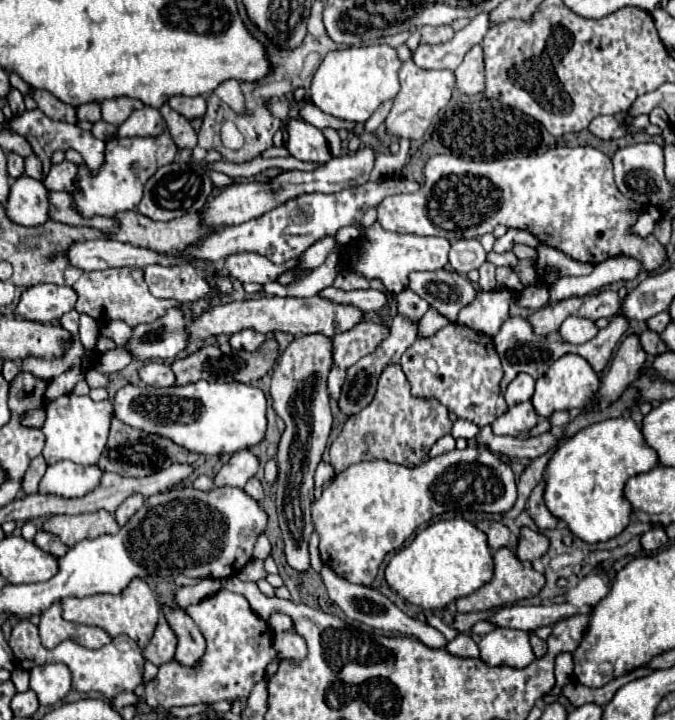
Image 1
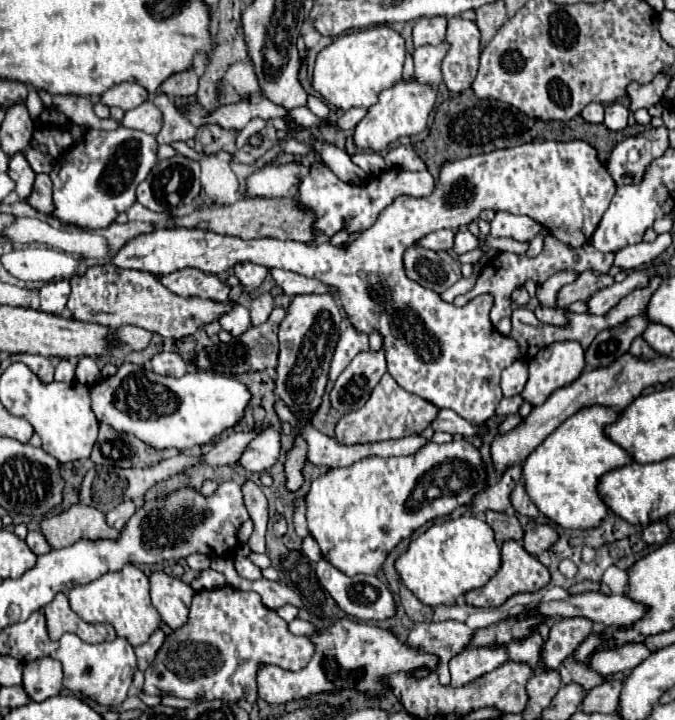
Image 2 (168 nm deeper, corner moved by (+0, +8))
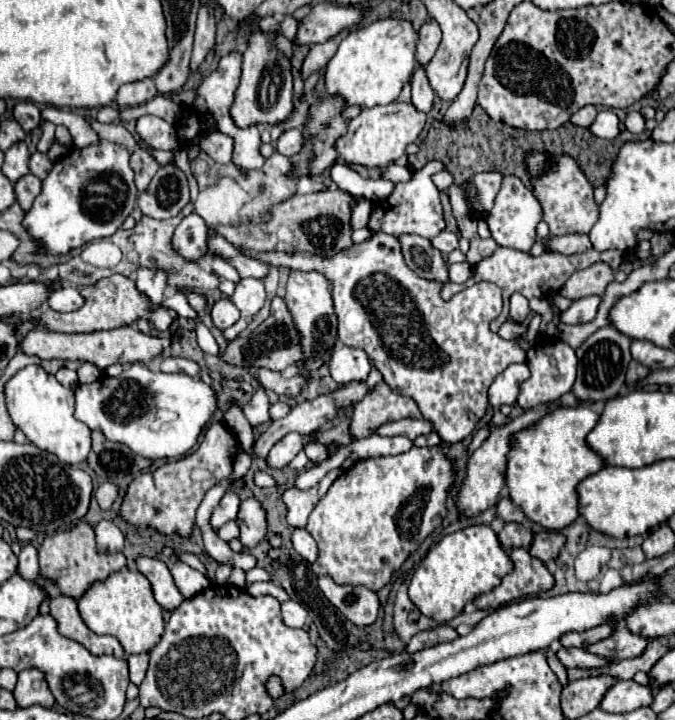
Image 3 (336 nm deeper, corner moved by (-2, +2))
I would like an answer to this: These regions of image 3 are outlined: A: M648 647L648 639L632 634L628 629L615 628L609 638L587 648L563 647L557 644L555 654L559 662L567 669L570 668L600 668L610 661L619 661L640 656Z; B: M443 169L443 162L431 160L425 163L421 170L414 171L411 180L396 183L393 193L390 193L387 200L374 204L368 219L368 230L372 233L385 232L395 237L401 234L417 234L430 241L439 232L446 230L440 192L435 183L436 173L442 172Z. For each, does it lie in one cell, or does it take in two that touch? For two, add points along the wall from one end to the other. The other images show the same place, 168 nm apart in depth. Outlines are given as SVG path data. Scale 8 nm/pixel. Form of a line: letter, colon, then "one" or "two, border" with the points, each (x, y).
A: two, border (584, 649), (597, 655), (610, 660)
B: one

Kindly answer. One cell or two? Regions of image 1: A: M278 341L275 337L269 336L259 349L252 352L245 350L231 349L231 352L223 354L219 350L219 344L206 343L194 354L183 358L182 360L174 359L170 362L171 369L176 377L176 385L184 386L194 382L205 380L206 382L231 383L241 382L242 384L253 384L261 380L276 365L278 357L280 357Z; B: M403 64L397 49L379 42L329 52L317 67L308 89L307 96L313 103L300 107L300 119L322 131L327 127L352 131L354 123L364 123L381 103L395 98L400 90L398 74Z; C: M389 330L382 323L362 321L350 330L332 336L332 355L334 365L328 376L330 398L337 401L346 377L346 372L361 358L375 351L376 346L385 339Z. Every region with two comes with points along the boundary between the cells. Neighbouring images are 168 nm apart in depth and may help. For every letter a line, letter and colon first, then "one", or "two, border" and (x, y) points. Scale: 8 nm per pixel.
A: one
B: two, border (312, 105), (316, 105), (335, 117), (354, 122)
C: one

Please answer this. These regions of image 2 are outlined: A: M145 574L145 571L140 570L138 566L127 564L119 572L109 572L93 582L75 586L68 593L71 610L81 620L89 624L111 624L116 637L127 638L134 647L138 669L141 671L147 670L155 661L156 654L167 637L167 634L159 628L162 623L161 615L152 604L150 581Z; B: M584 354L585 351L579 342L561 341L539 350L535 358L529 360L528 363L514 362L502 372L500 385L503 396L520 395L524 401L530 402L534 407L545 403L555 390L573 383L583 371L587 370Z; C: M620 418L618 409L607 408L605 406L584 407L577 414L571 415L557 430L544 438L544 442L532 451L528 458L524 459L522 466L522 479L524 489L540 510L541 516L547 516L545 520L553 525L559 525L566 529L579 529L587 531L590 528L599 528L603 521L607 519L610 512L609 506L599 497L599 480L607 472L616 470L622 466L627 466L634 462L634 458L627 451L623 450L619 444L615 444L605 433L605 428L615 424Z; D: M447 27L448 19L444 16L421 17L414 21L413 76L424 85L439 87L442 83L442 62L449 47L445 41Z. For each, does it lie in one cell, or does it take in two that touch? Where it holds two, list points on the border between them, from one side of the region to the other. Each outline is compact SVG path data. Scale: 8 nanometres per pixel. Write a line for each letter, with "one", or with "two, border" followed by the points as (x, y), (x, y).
A: two, border (158, 627), (143, 643), (134, 647)
B: two, border (528, 363), (527, 379), (520, 394)
C: one
D: two, border (444, 41), (434, 45), (424, 44), (415, 47)

